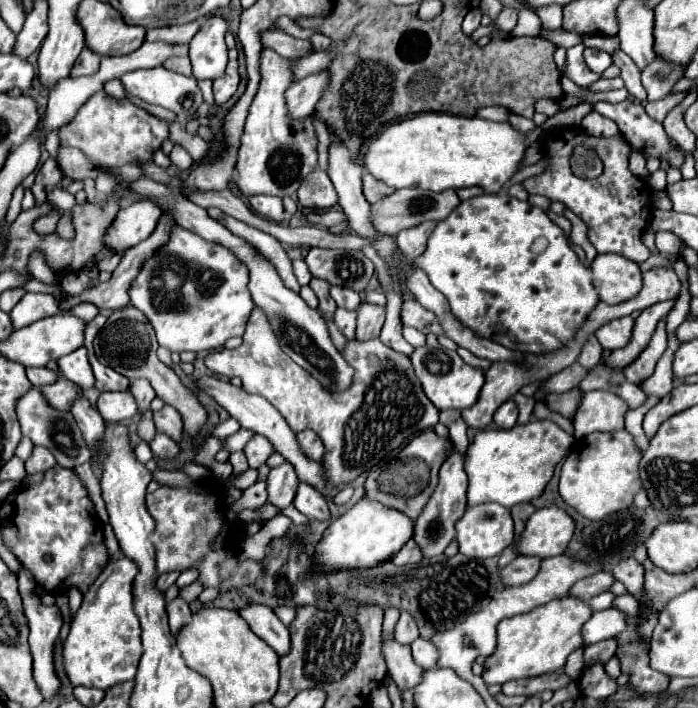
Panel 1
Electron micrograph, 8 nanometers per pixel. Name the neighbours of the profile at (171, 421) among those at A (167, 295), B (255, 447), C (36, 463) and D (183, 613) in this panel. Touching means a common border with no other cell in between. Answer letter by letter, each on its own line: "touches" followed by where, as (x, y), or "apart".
A: apart
B: apart
C: apart
D: apart

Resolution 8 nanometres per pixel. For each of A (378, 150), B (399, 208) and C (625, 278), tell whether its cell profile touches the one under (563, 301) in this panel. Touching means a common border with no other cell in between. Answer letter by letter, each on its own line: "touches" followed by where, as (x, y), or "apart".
A: touches (492, 193)
B: touches (449, 214)
C: touches (593, 283)

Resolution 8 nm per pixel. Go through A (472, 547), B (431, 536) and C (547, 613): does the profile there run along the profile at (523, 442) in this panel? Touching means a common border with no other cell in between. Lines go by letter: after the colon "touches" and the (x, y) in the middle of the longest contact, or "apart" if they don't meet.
A: touches (490, 502)
B: touches (467, 481)
C: apart

